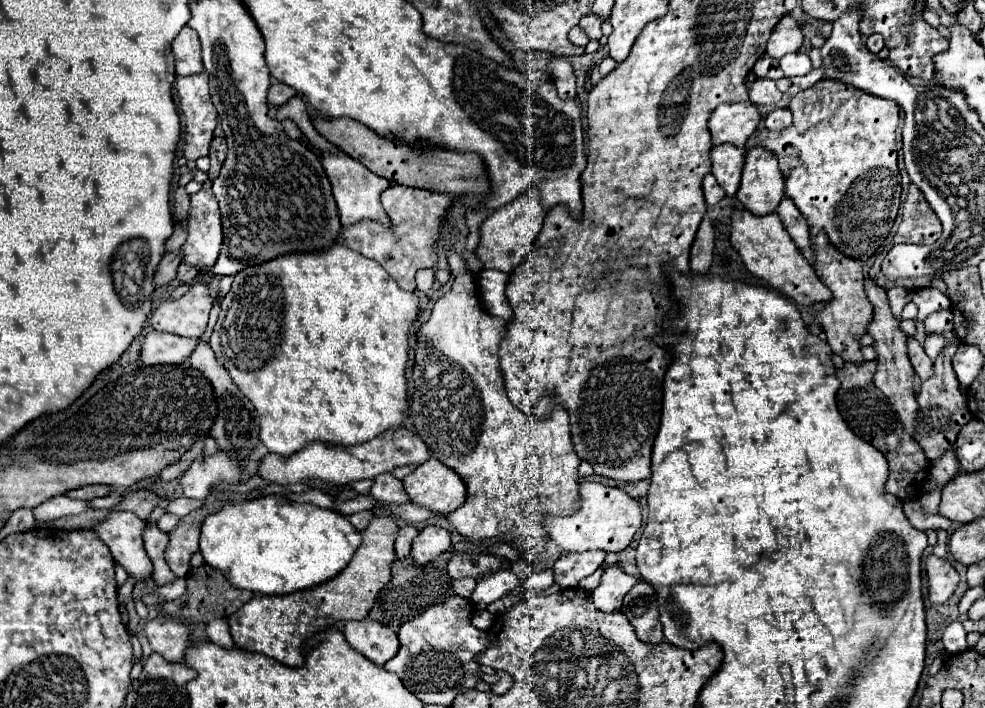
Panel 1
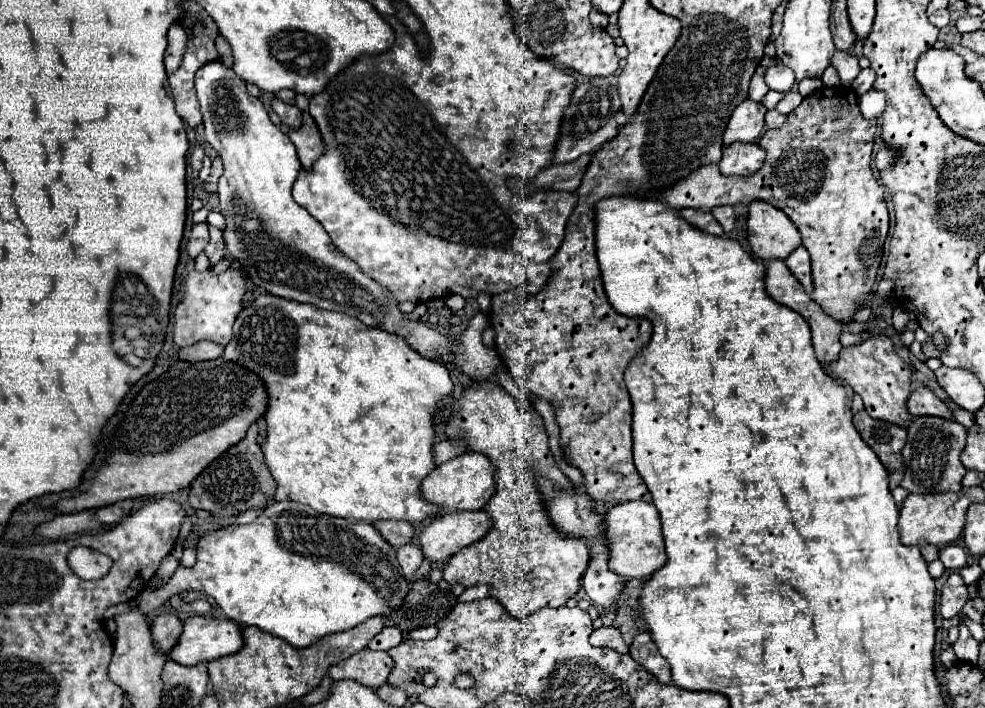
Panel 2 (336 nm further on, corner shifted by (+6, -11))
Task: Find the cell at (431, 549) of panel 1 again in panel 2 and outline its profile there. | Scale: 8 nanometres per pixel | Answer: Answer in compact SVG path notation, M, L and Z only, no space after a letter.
M456 511L434 517L420 533L420 549L428 561L446 561L458 549L478 541L490 529L484 511Z

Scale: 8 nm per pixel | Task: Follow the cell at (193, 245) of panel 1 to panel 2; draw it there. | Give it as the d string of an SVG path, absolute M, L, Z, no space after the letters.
M210 225L210 241L206 245L206 257L210 261L210 265L216 265L218 261L222 261L224 257L224 239L222 239L222 231L216 229L214 225Z

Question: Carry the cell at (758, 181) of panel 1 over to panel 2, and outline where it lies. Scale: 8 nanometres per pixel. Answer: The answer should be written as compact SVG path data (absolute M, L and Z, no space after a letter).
M752 201L748 207L748 241L752 253L764 261L786 259L800 245L800 235L782 209Z

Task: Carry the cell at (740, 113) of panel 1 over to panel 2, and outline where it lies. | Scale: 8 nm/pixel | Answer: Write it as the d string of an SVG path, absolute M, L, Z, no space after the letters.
M746 99L744 103L740 103L730 121L728 127L724 131L724 145L742 141L742 143L754 143L758 141L762 127L764 127L764 115L766 115L766 107L762 103L756 103L752 99Z

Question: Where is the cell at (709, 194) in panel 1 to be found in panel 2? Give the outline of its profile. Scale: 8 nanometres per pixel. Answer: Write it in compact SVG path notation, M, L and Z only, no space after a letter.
M720 205L712 209L712 215L716 217L716 221L724 227L726 233L730 233L734 229L734 209L730 205Z

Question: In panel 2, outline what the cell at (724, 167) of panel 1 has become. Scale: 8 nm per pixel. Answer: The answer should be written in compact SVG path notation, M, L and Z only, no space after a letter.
M734 143L724 147L720 171L726 177L744 177L756 173L764 163L764 151L756 143Z

